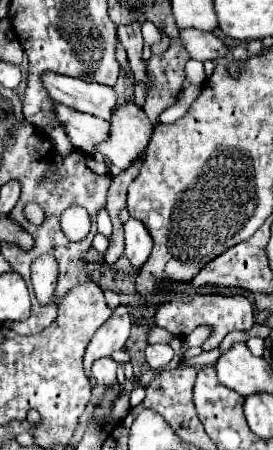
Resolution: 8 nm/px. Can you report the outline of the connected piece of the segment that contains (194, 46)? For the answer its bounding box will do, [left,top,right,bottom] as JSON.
[180,29,228,61]

